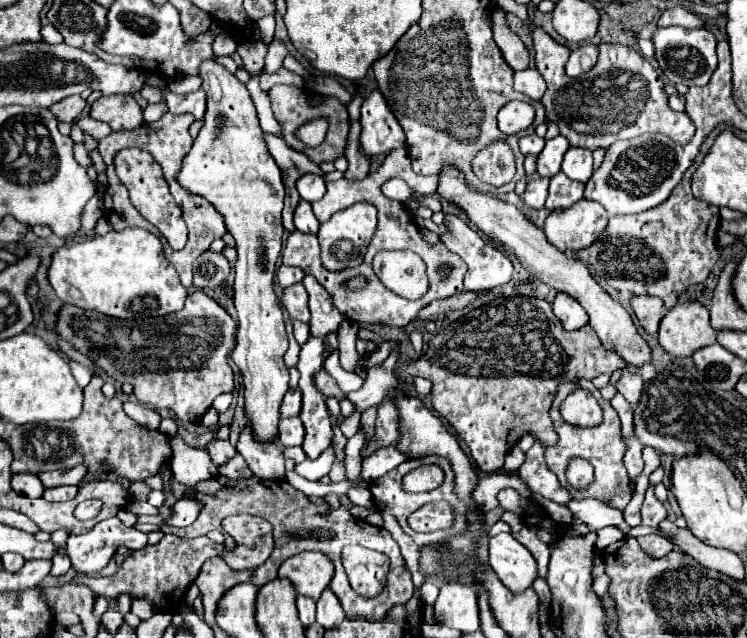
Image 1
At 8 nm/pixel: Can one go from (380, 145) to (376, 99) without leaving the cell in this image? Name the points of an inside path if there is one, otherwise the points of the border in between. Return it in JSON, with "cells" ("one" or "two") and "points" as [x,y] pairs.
{"cells":"one","points":[[378,145],[368,127],[373,118]]}

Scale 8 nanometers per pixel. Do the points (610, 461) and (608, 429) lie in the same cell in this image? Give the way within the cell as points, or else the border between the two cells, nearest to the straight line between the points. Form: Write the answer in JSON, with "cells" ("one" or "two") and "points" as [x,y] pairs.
{"cells":"one","points":[[600,444]]}

